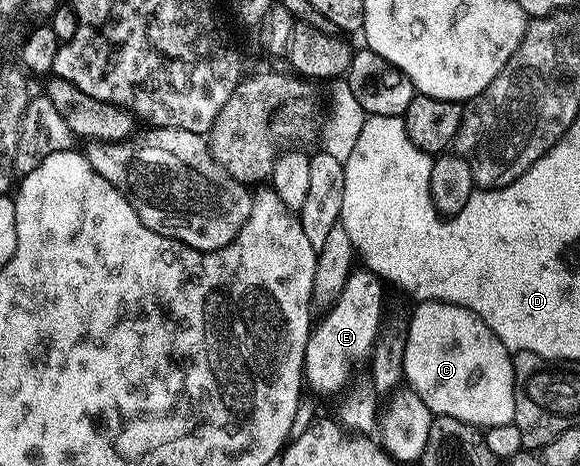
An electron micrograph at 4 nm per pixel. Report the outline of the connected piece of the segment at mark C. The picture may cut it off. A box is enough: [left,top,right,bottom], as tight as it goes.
[404,300,514,430]

